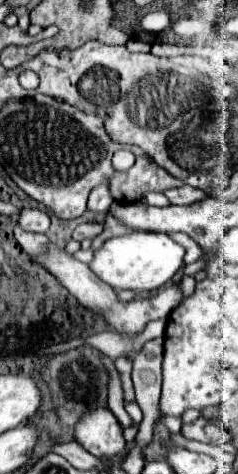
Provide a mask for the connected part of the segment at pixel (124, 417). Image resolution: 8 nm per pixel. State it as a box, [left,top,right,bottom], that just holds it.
[101,355,131,427]

